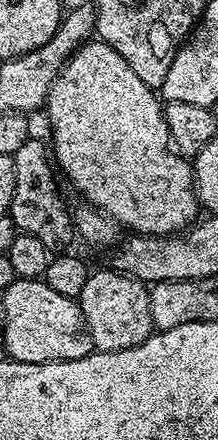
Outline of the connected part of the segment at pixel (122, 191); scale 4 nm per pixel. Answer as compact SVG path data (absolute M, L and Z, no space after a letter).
M89 40L64 65L64 71L50 88L46 103L48 122L52 125L50 150L55 165L62 174L64 169L65 176L87 205L99 210L113 223L149 236L181 233L198 218L193 167L187 157L181 156L170 145L164 106L158 94L156 99L156 94L153 87L142 84L142 79L122 56L118 56L118 52L114 52L114 48L99 40Z

